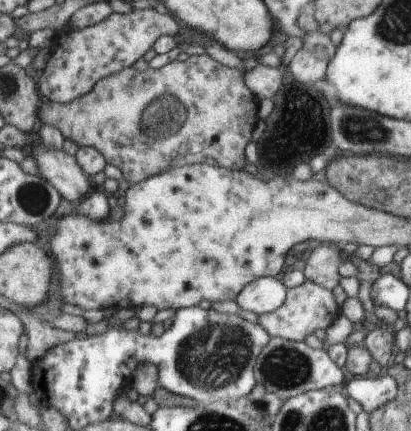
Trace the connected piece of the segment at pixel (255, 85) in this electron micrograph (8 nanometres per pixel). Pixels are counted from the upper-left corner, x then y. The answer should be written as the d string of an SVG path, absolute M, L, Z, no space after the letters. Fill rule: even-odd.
M259 61L259 64L253 70L244 71L243 80L253 92L257 101L267 98L273 99L273 96L279 92L281 84L283 84L283 69L283 64L278 68L271 68Z

